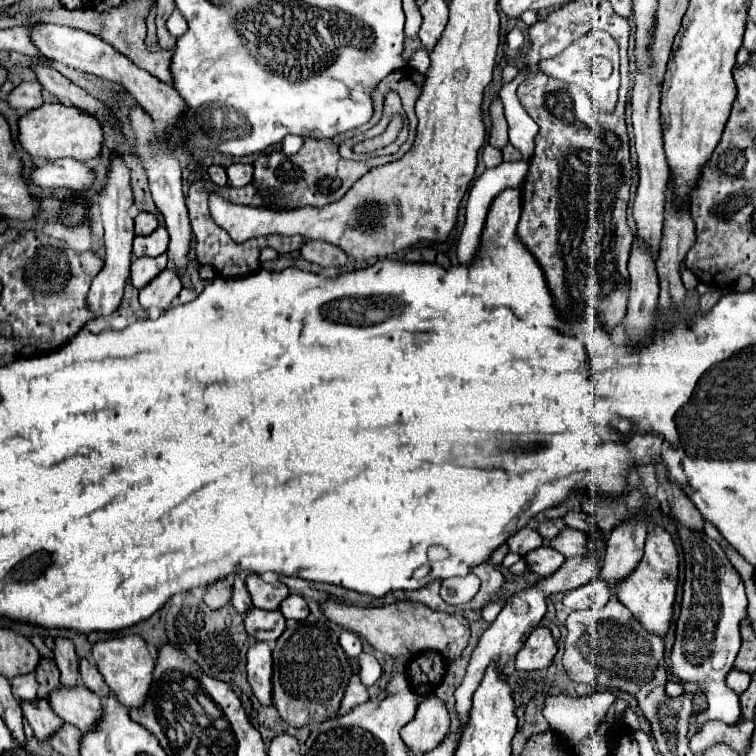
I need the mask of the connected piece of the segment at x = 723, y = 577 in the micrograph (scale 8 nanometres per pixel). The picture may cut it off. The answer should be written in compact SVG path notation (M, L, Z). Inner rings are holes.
M679 528L681 536L681 546L685 554L685 584L683 584L683 604L681 604L681 614L677 618L677 628L675 628L675 644L671 650L671 672L681 678L683 682L695 682L705 688L707 692L707 702L709 708L697 716L697 724L703 724L707 720L721 720L727 724L735 724L741 718L741 708L739 708L739 696L731 692L725 684L727 672L733 668L735 656L741 646L741 622L747 616L747 596L745 596L745 586L739 576L739 572L731 566L727 560L725 552L715 540L709 540L703 532L691 532L687 528Z

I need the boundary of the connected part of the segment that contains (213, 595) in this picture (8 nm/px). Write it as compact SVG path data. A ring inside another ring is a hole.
M223 578L207 588L205 604L213 610L219 610L231 602L231 594L233 594L233 578Z

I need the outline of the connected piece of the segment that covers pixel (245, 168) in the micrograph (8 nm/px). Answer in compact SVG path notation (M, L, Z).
M233 164L227 168L229 184L235 188L247 186L253 180L253 166L251 164Z

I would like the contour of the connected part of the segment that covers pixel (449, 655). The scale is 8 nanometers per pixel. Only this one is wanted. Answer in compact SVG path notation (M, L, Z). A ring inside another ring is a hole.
M339 602L321 604L325 616L335 624L363 636L375 650L393 658L411 658L427 650L437 650L445 662L455 662L469 642L469 624L463 614L435 612L419 602L393 602L381 608L359 608Z

